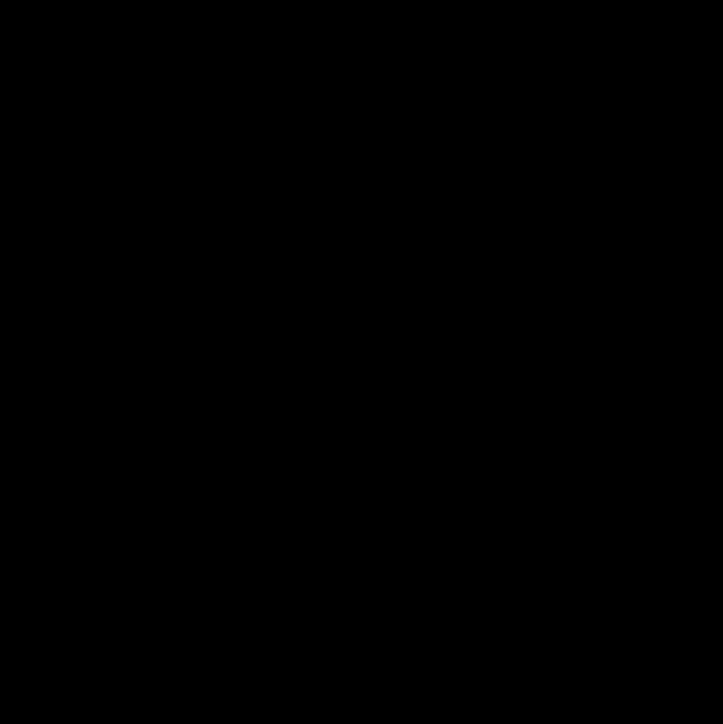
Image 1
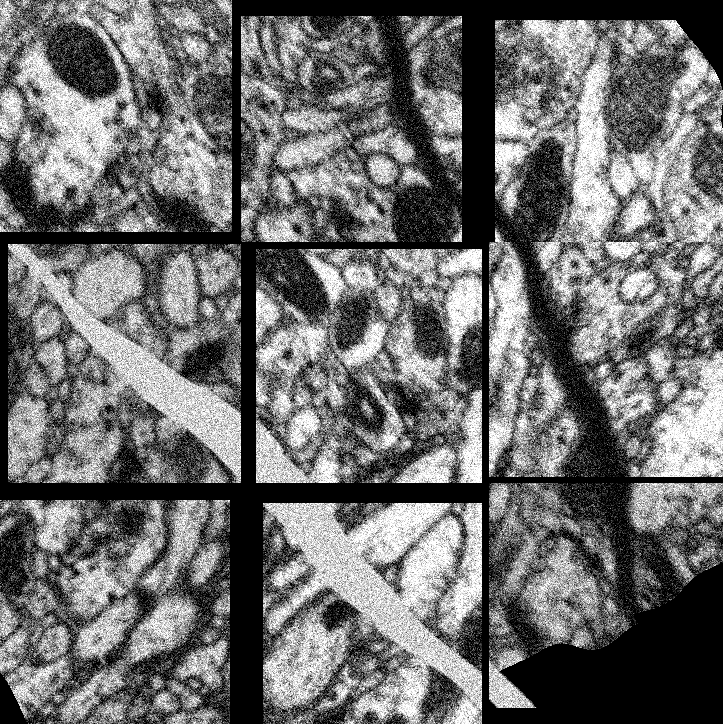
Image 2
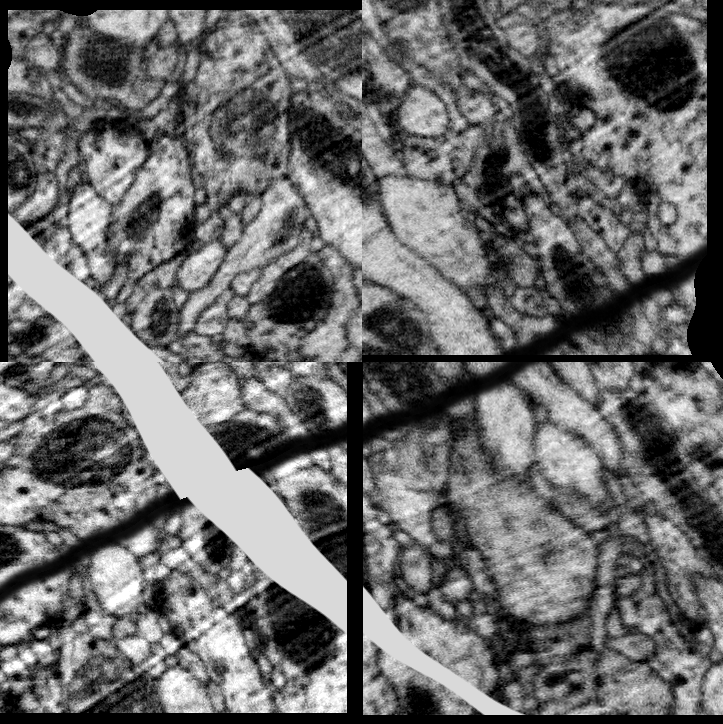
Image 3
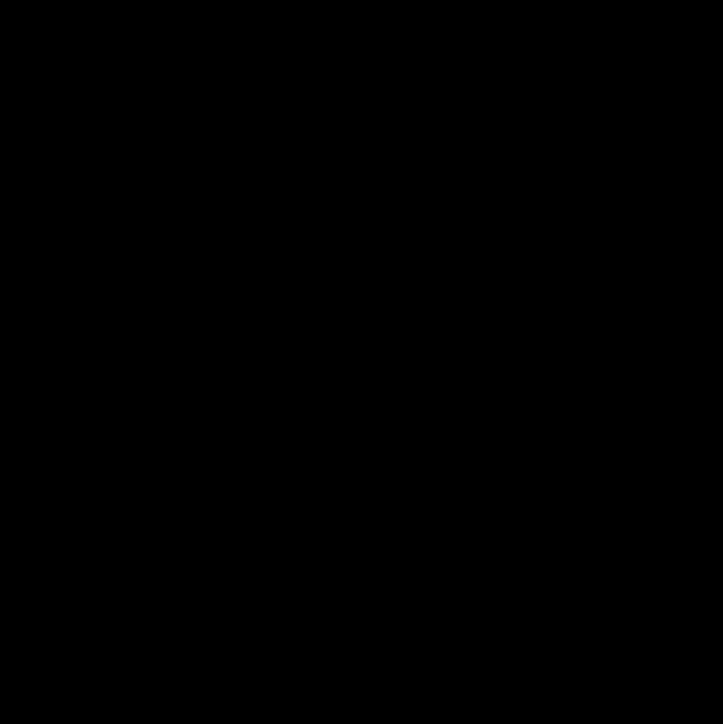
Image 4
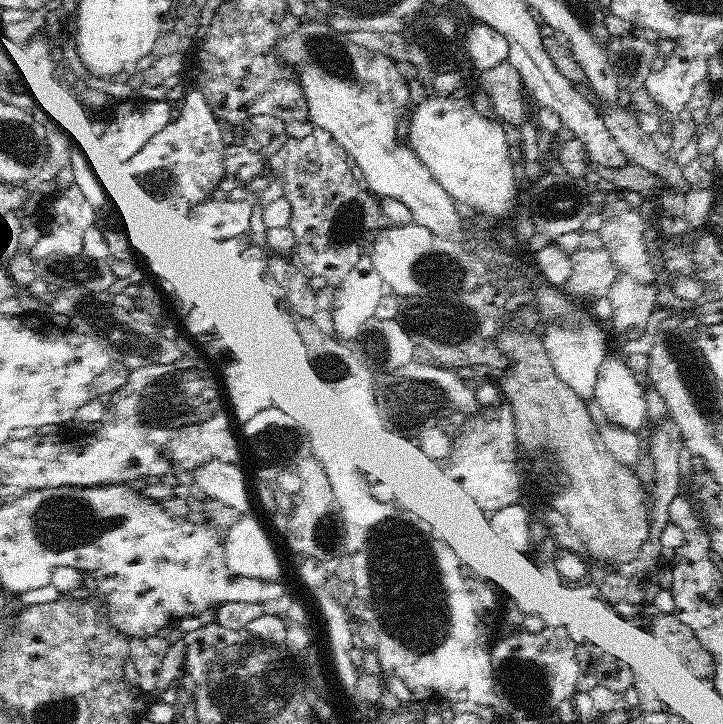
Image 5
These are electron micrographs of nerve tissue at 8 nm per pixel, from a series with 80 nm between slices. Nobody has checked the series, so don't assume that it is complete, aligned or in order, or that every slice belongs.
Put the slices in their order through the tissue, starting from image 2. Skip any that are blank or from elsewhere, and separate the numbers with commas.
2, 3, 5

